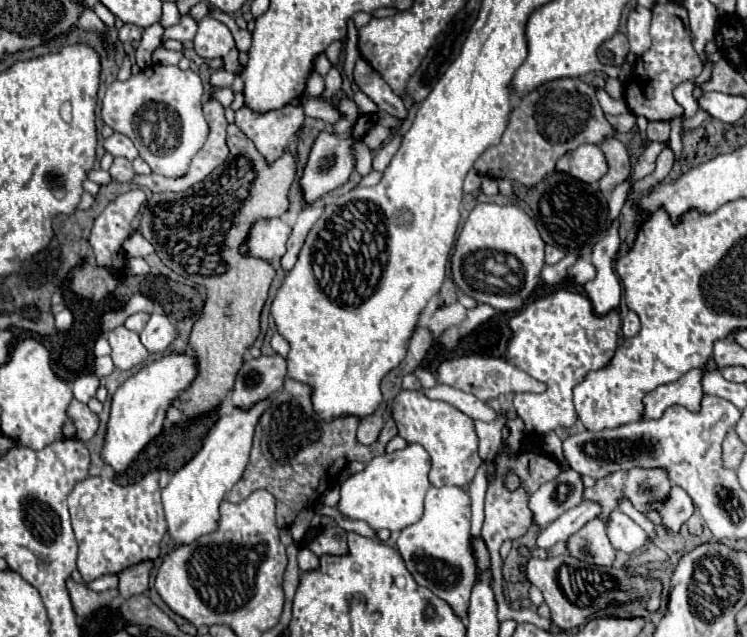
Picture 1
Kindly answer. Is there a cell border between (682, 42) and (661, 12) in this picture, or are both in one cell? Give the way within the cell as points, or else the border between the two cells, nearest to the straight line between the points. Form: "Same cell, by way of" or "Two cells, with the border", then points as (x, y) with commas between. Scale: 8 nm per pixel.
Same cell, by way of (677, 27)

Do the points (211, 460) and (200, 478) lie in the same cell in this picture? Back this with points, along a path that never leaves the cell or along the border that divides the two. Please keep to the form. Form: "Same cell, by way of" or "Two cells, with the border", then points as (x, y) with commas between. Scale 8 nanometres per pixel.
Same cell, by way of (208, 470)

